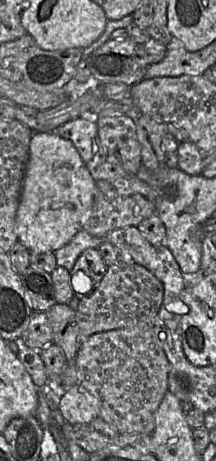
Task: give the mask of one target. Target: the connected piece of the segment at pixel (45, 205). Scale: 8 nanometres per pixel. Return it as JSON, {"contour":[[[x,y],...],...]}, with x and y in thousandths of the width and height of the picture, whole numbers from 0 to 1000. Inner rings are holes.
{"contour":[[[157,286],[74,462],[74,508],[139,547],[287,538],[375,499],[431,456],[444,393],[338,310],[255,286]]]}

